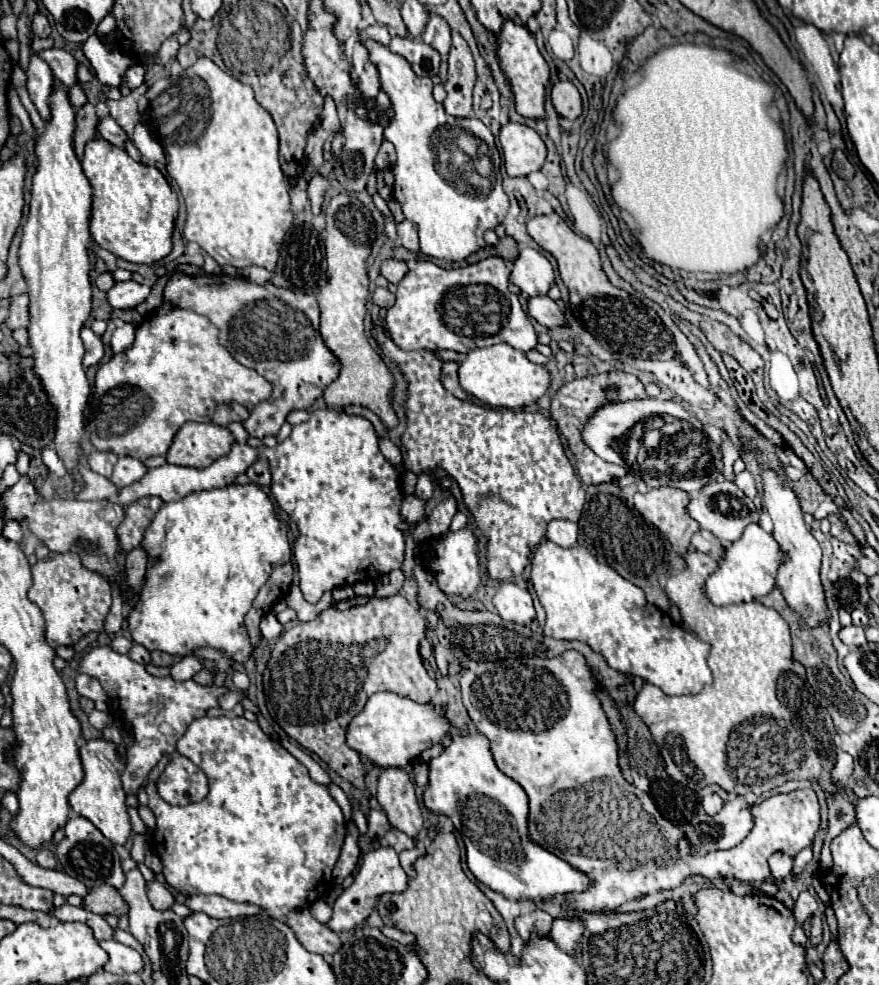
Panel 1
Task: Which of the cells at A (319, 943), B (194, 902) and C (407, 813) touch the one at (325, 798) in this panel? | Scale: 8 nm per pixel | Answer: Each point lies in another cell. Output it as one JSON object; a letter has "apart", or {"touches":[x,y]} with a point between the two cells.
{"A":{"touches":[295,909]},"B":{"touches":[227,898]},"C":"apart"}

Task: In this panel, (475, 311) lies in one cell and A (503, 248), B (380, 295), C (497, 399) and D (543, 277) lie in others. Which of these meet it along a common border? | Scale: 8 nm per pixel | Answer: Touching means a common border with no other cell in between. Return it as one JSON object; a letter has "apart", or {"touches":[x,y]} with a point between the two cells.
{"A":{"touches":[503,258]},"B":{"touches":[394,302]},"C":{"touches":[498,343]},"D":{"touches":[510,272]}}

